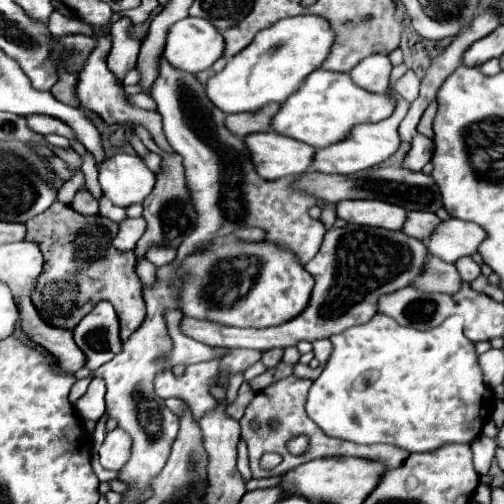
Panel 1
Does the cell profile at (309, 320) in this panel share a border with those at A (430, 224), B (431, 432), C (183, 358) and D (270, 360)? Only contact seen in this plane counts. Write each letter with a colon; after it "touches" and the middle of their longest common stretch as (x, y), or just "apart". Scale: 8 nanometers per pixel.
A: touches (413, 237)
B: touches (354, 325)
C: touches (196, 339)
D: touches (273, 347)

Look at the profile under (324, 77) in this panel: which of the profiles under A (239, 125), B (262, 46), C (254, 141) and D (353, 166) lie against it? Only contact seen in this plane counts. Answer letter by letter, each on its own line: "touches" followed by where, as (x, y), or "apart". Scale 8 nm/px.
A: touches (274, 116)
B: touches (301, 85)
C: touches (295, 139)
D: touches (363, 123)

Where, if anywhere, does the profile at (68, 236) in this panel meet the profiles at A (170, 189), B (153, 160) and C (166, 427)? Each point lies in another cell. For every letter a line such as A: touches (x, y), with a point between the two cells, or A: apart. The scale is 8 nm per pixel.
A: touches (134, 257)
B: apart
C: touches (145, 313)

